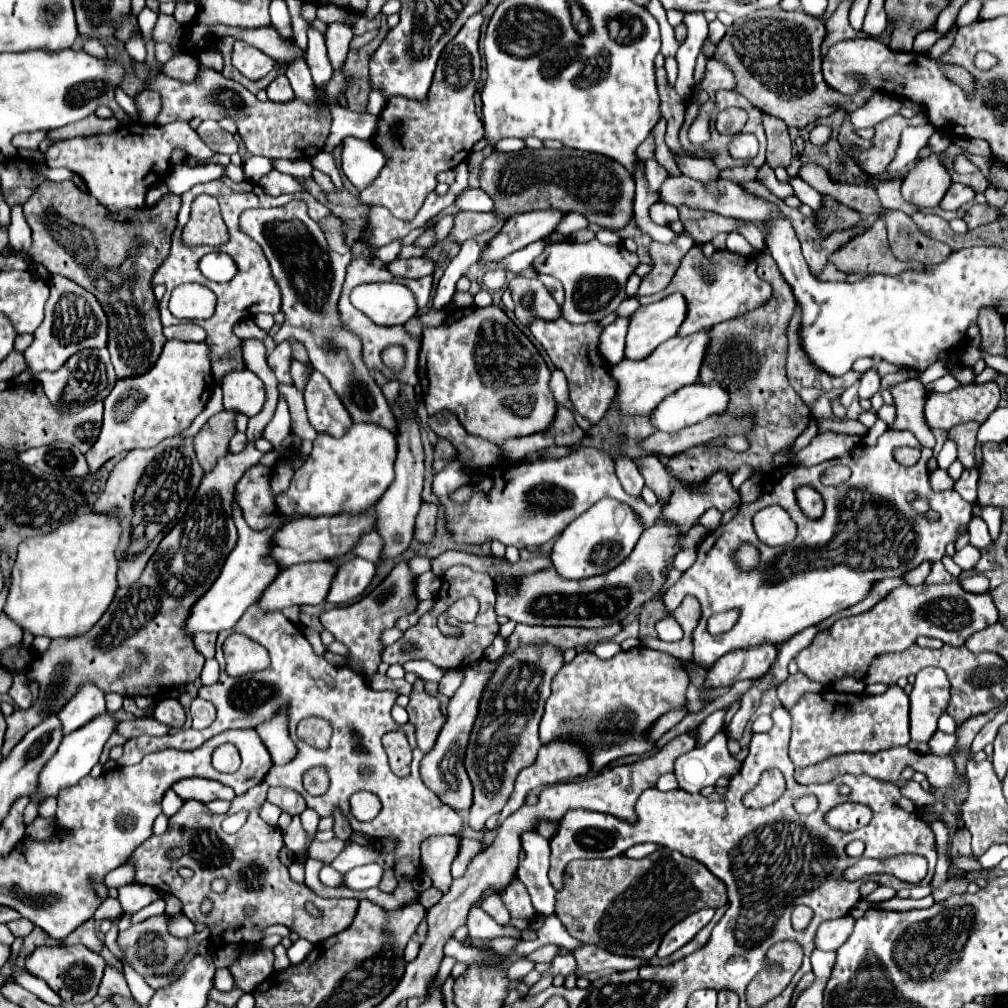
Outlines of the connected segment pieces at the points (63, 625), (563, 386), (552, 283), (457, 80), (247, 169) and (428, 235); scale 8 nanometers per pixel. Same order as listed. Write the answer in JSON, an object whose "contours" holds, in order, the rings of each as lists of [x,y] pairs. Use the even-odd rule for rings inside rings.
{"contours":[[[[89,512],[85,516],[77,516],[75,520],[61,524],[61,528],[57,528],[55,532],[21,542],[15,566],[11,570],[9,594],[3,608],[5,616],[9,616],[33,636],[47,636],[51,640],[75,638],[79,634],[89,632],[89,628],[103,616],[117,590],[117,560],[113,556],[117,548],[117,536],[119,524],[115,516]]],[[[555,368],[553,374],[551,374],[551,390],[553,390],[553,394],[555,394],[559,404],[569,406],[573,410],[573,404],[571,404],[569,394],[567,394],[567,378],[565,378],[565,374],[559,368]]],[[[541,274],[539,280],[541,280],[541,282],[545,284],[545,288],[551,292],[551,296],[555,298],[555,302],[557,302],[557,304],[563,304],[563,286],[561,286],[555,278],[545,276],[545,274]]],[[[481,14],[471,16],[461,32],[443,48],[433,84],[423,102],[411,102],[409,98],[393,96],[385,104],[377,120],[375,136],[371,140],[387,156],[387,164],[383,166],[379,178],[357,196],[353,196],[347,188],[341,188],[339,194],[327,194],[331,204],[385,206],[393,216],[401,220],[413,220],[427,194],[435,190],[437,174],[455,168],[467,158],[473,144],[483,136],[481,120],[473,102],[481,72],[481,58],[477,50],[481,22]]],[[[251,156],[243,162],[243,172],[245,172],[245,180],[253,180],[257,182],[259,178],[267,176],[271,170],[275,170],[273,160],[271,158],[263,158],[263,156]]],[[[429,228],[429,230],[425,230],[415,242],[413,242],[417,248],[425,248],[425,250],[429,250],[429,248],[433,248],[435,244],[437,244],[437,240],[435,240],[435,230],[433,228]]]]}

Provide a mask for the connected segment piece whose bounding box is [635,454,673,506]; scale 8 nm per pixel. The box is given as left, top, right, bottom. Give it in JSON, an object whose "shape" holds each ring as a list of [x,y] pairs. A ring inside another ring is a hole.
{"shape":[[[649,454],[649,456],[643,456],[641,460],[637,460],[635,464],[637,464],[641,476],[645,478],[645,486],[649,486],[655,492],[659,504],[665,506],[669,502],[669,498],[671,498],[671,492],[673,492],[671,490],[673,480],[667,474],[661,460],[655,454]]]}

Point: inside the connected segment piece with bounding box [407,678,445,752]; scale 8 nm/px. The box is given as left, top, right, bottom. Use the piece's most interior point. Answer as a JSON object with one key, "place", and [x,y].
{"place":[424,714]}

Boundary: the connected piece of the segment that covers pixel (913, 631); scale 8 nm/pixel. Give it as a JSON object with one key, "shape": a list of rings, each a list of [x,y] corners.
{"shape":[[[959,582],[947,584],[903,584],[891,590],[881,602],[863,614],[837,620],[831,628],[819,632],[815,640],[797,654],[795,662],[809,680],[833,686],[843,676],[865,678],[875,656],[885,652],[903,652],[917,636],[941,638],[953,646],[963,646],[967,636],[997,622],[997,608],[989,594],[971,594]]]}

